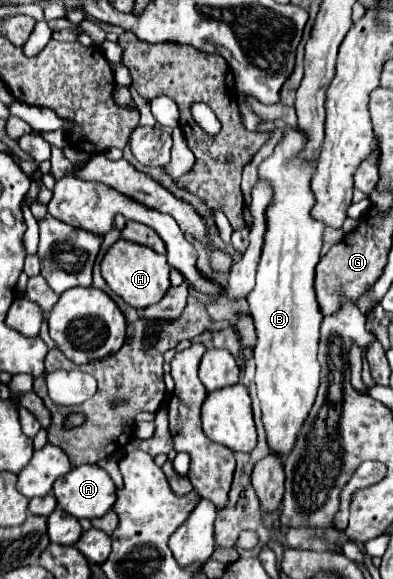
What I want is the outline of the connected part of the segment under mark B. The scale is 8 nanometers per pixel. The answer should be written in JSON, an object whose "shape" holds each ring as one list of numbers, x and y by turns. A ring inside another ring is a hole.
{"shape":[[288,128,284,140,274,148,274,154,258,168,260,178,272,182,274,200,266,212,268,230,258,264,256,286,246,296,258,332,254,360,262,422,270,452,280,458,294,448,298,430,314,404,320,372,316,352,322,314,314,294,314,268,320,260,324,224,310,216,314,206,314,194,310,190,314,166,298,156,304,144,304,134,298,128]]}

